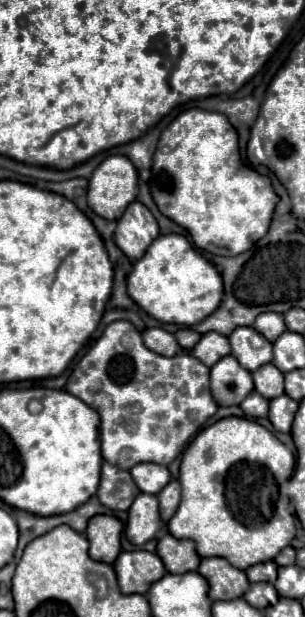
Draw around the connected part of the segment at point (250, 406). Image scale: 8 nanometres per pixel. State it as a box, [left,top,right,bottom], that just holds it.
[240,391,268,417]

